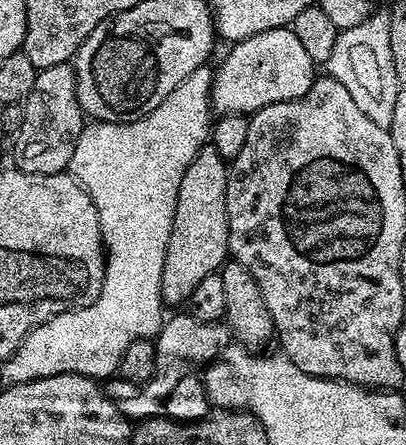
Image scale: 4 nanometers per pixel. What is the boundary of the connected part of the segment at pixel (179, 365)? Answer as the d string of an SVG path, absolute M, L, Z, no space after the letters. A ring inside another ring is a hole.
M190 314L183 316L166 317L165 323L159 330L157 339L154 341L155 346L155 373L149 383L145 385L134 384L122 378L111 378L106 381L105 391L111 397L111 401L121 410L121 414L126 416L132 422L142 422L148 418L159 418L164 415L163 407L169 398L169 394L177 387L177 382L181 378L189 378L196 375L200 370L206 369L211 361L216 360L226 348L232 347L233 333L231 327L225 322L214 320L213 322L201 322L193 318Z

